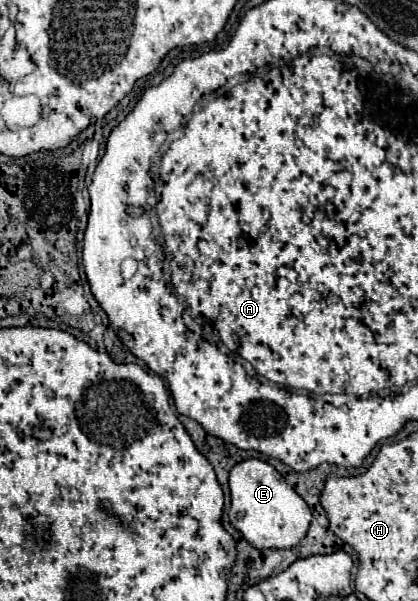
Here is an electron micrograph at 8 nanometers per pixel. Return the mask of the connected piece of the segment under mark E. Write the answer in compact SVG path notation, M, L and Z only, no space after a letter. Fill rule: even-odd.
M248 459L232 467L230 471L230 523L242 533L242 537L256 549L292 549L306 535L312 513L308 505L284 479L280 473L262 459Z

